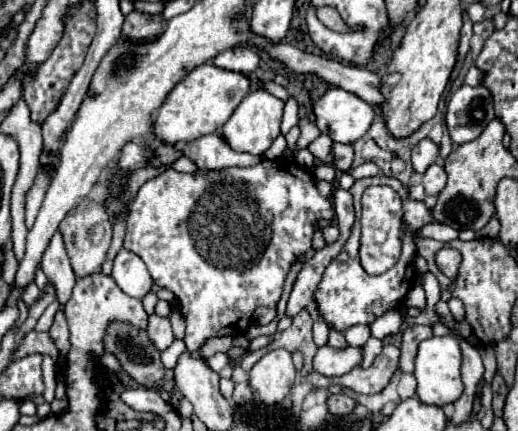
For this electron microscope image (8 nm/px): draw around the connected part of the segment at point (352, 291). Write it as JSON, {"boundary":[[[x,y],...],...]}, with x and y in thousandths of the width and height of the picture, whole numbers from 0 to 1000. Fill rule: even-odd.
{"boundary":[[[708,411],[708,415],[693,415],[681,425],[681,434],[674,439],[674,448],[681,452],[681,466],[685,466],[685,517],[678,527],[678,545],[674,555],[666,559],[658,587],[635,610],[635,619],[627,624],[624,633],[624,647],[616,652],[612,671],[608,671],[608,698],[616,708],[616,722],[620,722],[620,735],[635,749],[635,759],[651,763],[651,768],[666,768],[689,749],[701,749],[701,754],[716,754],[732,731],[755,722],[755,717],[766,717],[766,708],[778,703],[786,675],[793,671],[793,661],[801,657],[801,619],[797,619],[797,606],[801,606],[801,564],[797,564],[797,550],[793,550],[793,536],[809,531],[819,522],[838,513],[832,485],[828,485],[820,471],[809,471],[809,466],[793,466],[790,452],[786,452],[786,434],[778,434],[766,415],[759,411]],[[712,429],[751,429],[755,439],[763,439],[774,457],[778,478],[778,515],[782,517],[782,536],[776,545],[776,573],[774,596],[770,606],[751,624],[743,629],[739,638],[708,638],[693,610],[693,550],[697,550],[697,522],[693,522],[693,499],[697,499],[697,452],[701,443],[712,434]]]}

